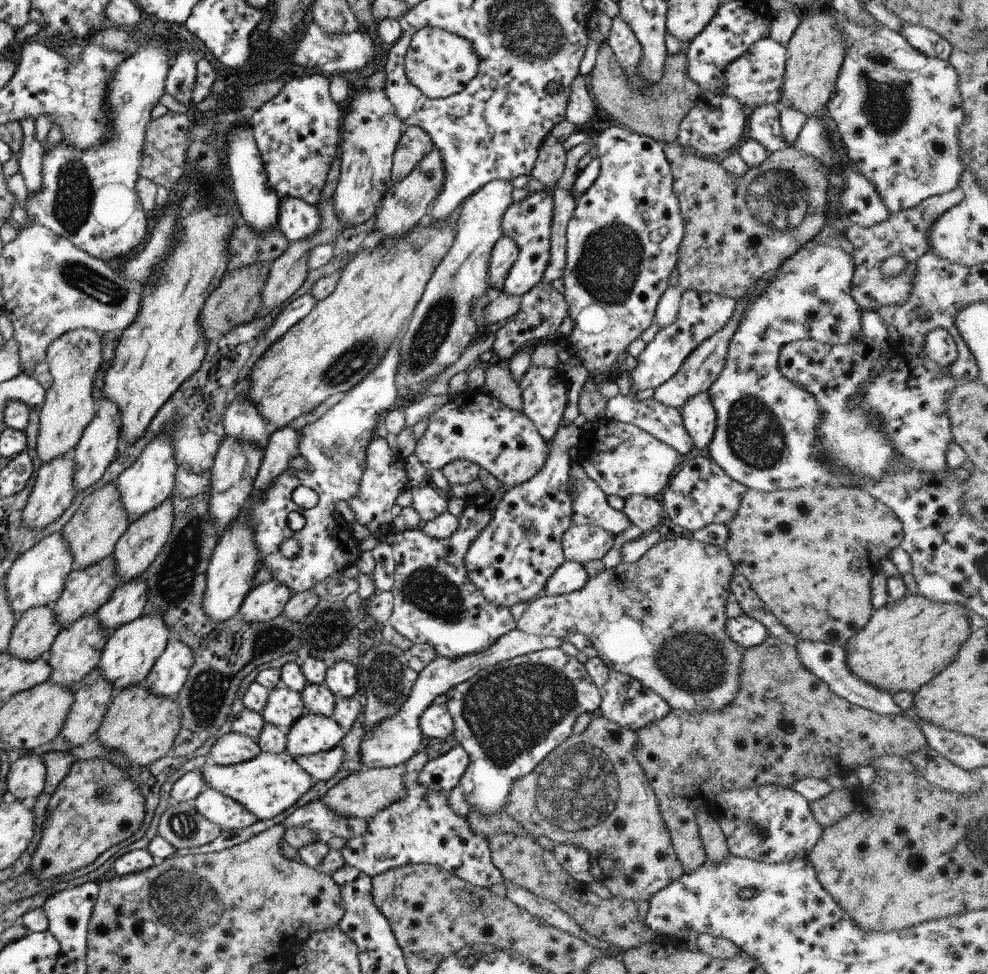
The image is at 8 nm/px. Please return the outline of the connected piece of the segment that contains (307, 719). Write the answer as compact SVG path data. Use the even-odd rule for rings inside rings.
M305 711L285 731L284 752L292 758L325 752L337 746L344 733L330 717Z

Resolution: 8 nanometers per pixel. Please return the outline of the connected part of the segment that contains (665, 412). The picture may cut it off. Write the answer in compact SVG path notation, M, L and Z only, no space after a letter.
M617 393L615 396L607 399L604 412L606 419L635 425L637 428L641 428L641 430L654 436L659 442L670 446L673 450L679 452L679 454L689 457L695 453L693 444L691 444L691 438L687 436L687 432L685 432L682 424L680 410L659 404L655 398L650 397L636 400L632 396Z

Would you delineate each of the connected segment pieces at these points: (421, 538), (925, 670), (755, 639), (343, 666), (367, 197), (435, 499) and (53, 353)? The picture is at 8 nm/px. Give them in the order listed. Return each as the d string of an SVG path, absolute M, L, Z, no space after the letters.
M489 472L478 474L483 492L465 503L458 516L457 528L446 538L431 538L421 527L395 532L391 541L395 568L393 570L392 611L388 624L395 632L412 643L428 645L437 657L459 658L487 650L497 638L513 629L514 620L510 608L497 608L487 602L479 590L469 582L463 556L477 534L487 526L492 512L483 497L491 498L495 508L507 488L497 482Z
M918 593L905 594L896 601L889 599L885 605L872 610L867 624L847 640L845 664L853 676L861 678L863 682L869 682L879 690L885 690L890 695L895 692L909 692L913 695L920 686L929 682L953 662L959 647L970 635L971 626L967 622L967 617L968 613L959 604L931 602L929 598Z
M743 613L726 619L725 632L737 646L744 649L761 644L768 636L762 624Z
M343 660L326 667L323 684L331 691L333 696L341 698L351 698L356 696L355 674L356 664L345 662Z
M357 84L358 94L349 103L347 114L339 126L338 156L339 180L331 197L335 216L339 222L352 228L374 216L391 178L392 154L399 137L401 120L397 118L391 102L381 88L371 90Z
M428 482L411 488L410 507L421 518L421 524L437 518L439 514L447 511L447 501L437 489Z
M78 328L64 332L47 346L44 362L51 375L51 386L45 391L43 404L38 410L35 448L42 463L71 450L79 442L85 426L95 416L97 402L91 398L91 384L95 372L102 364L99 339L100 335L93 330Z

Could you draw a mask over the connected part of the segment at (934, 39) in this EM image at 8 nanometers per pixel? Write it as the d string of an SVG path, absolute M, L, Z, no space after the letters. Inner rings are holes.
M903 24L900 30L901 36L915 50L928 57L947 61L951 52L951 45L947 40L937 36L921 25Z

